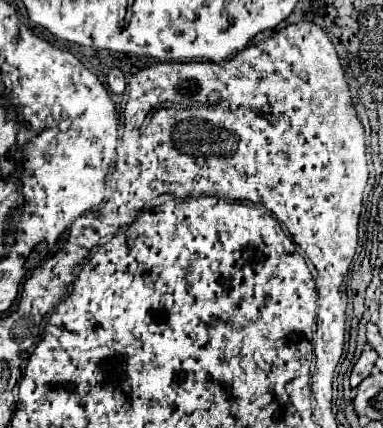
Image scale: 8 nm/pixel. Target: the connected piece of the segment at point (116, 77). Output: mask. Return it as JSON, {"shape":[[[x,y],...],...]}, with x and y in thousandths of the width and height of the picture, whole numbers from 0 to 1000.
{"shape":[[[290,161],[279,175],[279,199],[295,217],[321,217],[326,213],[326,175],[316,161]]]}

